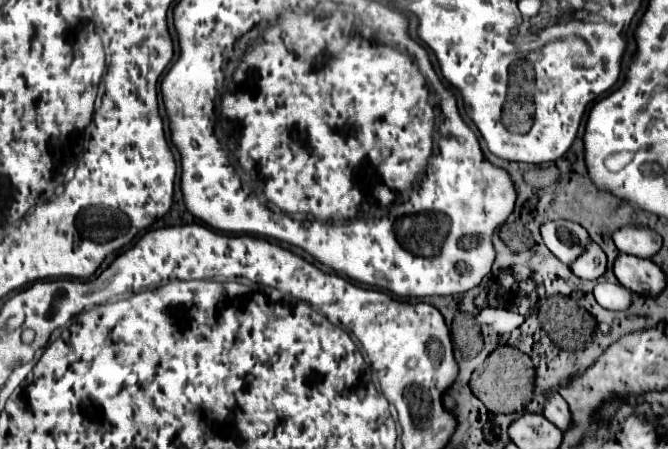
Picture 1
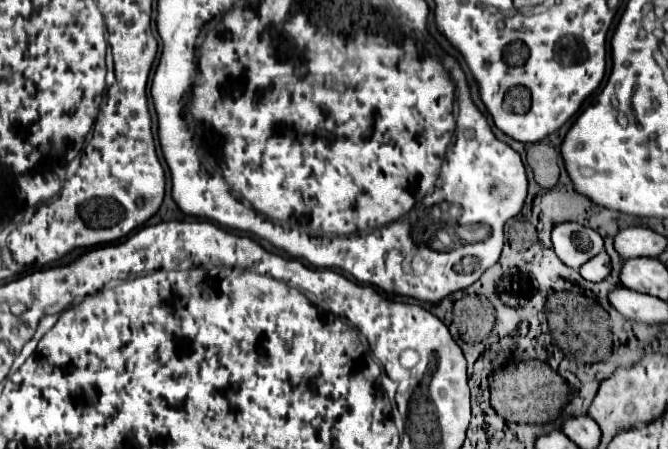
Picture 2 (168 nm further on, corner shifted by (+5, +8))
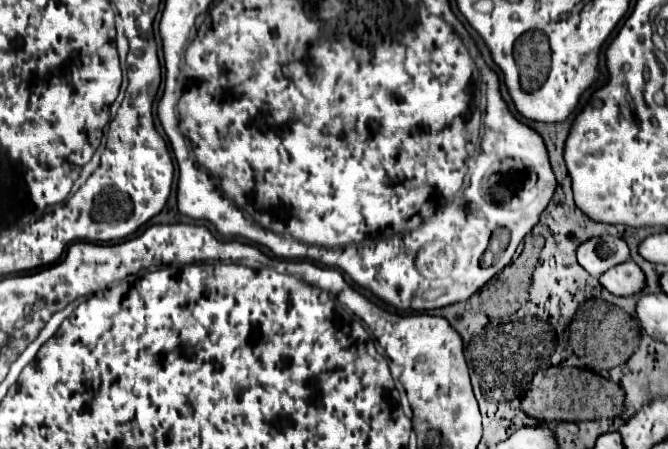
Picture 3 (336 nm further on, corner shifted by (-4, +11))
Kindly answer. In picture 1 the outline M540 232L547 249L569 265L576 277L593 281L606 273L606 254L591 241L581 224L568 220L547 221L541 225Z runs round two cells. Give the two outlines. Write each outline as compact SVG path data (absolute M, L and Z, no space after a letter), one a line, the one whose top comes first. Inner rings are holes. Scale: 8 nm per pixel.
M568 220L547 221L540 232L547 249L567 266L585 253L591 242L584 226Z
M591 241L585 253L578 256L570 265L570 269L576 277L585 281L601 279L607 270L606 257L599 245Z

